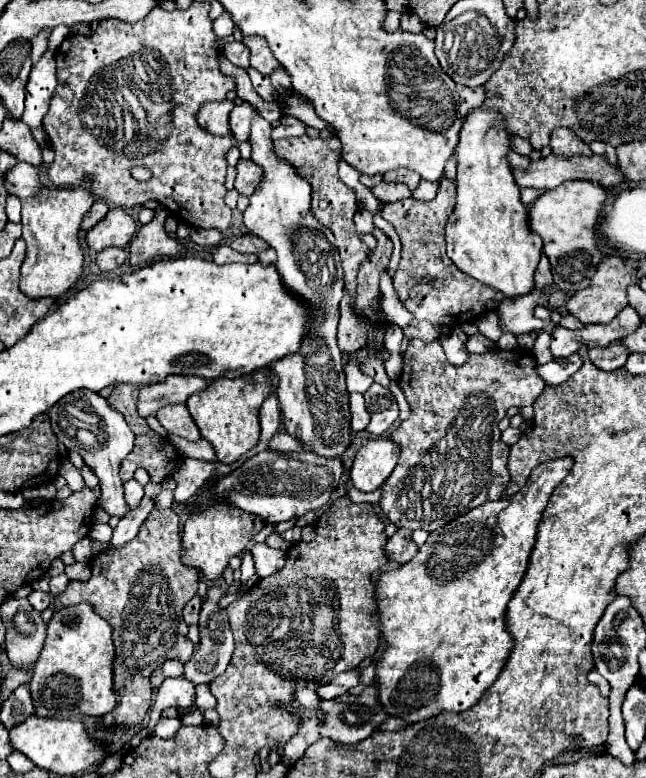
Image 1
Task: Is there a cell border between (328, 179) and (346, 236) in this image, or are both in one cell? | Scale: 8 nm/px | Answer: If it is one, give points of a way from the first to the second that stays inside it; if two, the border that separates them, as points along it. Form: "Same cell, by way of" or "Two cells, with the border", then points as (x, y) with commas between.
Same cell, by way of (337, 210)

